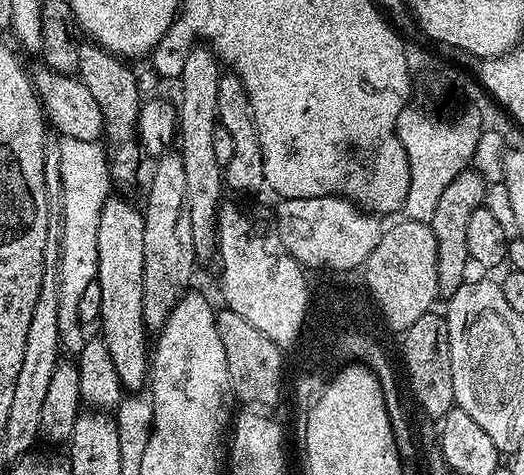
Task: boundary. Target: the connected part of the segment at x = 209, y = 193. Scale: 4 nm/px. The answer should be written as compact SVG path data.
M194 46L183 61L179 77L181 97L175 100L179 144L181 140L179 151L183 158L183 170L187 174L185 208L191 214L191 238L195 242L195 254L201 262L212 261L217 251L217 211L223 203L223 166L214 153L214 133L219 124L219 78L222 74L213 49Z

